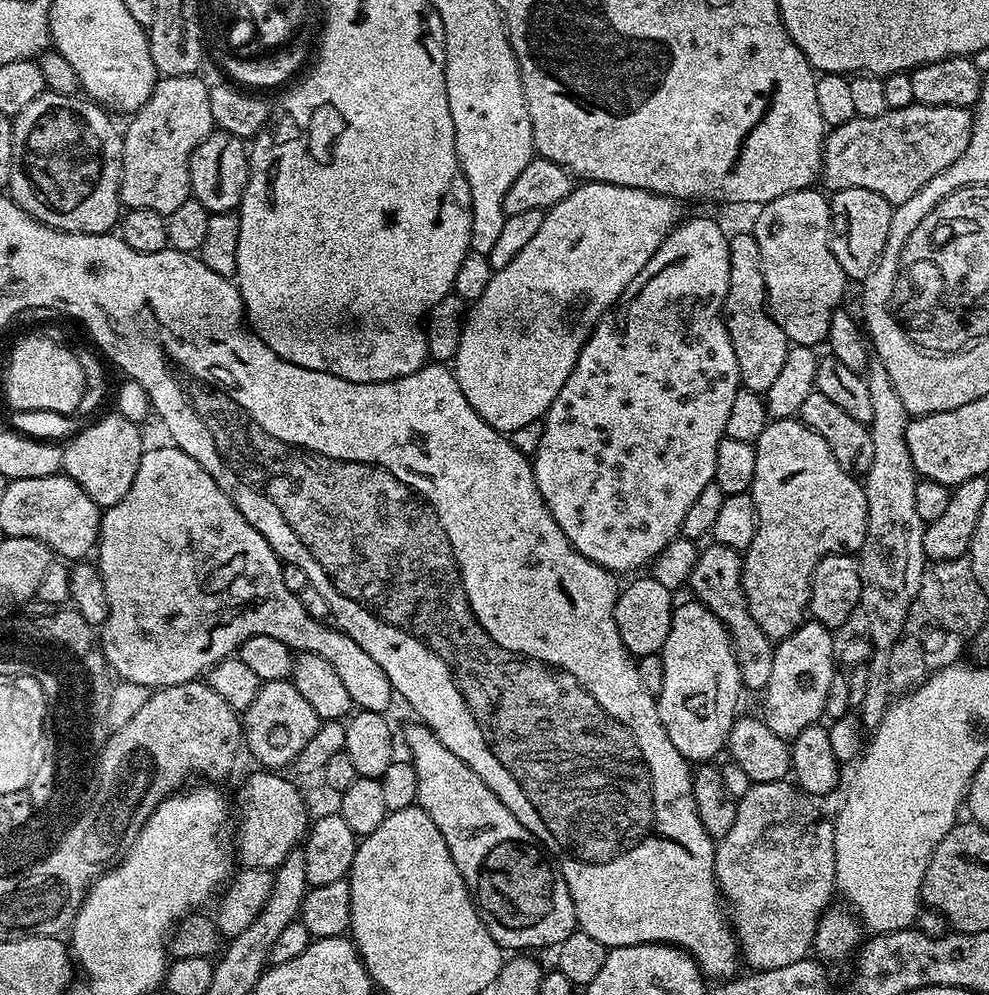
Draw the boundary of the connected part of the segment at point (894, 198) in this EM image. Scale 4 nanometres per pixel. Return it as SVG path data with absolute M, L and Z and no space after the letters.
M915 103L905 108L889 108L878 114L878 118L856 116L850 122L835 125L824 138L823 187L832 192L847 188L874 190L874 194L882 194L882 198L893 206L906 202L906 198L918 194L918 190L922 190L922 186L926 186L934 174L942 174L942 170L954 163L965 152L966 146L970 146L972 117L973 113L967 108Z

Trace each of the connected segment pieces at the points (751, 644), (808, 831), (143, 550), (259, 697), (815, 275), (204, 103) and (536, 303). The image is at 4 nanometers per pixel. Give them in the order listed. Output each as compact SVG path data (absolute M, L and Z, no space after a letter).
M712 542L709 543L709 548L706 547L701 551L700 557L698 558L698 562L694 566L694 574L690 574L690 578L687 582L687 587L689 589L692 588L691 595L695 597L695 599L699 600L701 604L705 604L707 608L712 611L719 619L724 623L724 627L728 629L728 636L732 639L732 649L734 650L734 654L736 655L736 661L738 662L738 666L740 667L740 682L741 685L745 689L748 688L752 692L756 692L756 694L763 693L764 689L768 687L768 683L770 682L770 673L772 667L774 667L774 642L768 637L766 634L762 634L762 626L758 626L758 622L754 620L754 614L750 612L750 606L746 602L746 594L744 593L744 562L741 556L741 553L736 552L730 546L722 546L721 544Z
M782 779L778 782L753 783L750 786L750 790L746 790L746 794L742 794L742 798L736 801L736 817L734 818L734 826L730 826L730 834L726 834L726 838L722 838L716 844L716 861L714 862L716 887L723 903L726 905L727 911L730 913L730 928L731 931L736 933L739 955L742 957L743 963L745 960L749 964L747 966L749 969L761 972L778 970L778 966L790 966L790 962L805 959L813 951L812 943L816 937L818 922L833 903L832 892L834 896L837 891L836 859L834 858L836 826L829 817L827 820L812 804L815 804L813 797L801 792L795 783L789 782L787 779Z
M175 446L167 447L149 447L145 451L144 457L138 462L138 474L134 474L134 482L130 486L126 498L122 498L122 502L118 502L114 506L103 509L100 517L98 569L101 580L105 584L108 614L102 623L104 633L102 631L99 633L98 641L109 669L120 680L138 682L138 686L146 686L149 690L178 686L203 677L208 669L213 668L219 660L229 659L240 649L242 642L246 642L246 638L250 638L254 634L266 634L270 638L278 638L297 653L313 652L318 654L318 658L326 658L326 662L330 662L330 666L334 666L338 678L342 678L346 691L350 693L352 703L357 709L366 712L387 713L389 711L388 696L391 697L393 691L382 666L378 666L378 662L374 662L374 658L370 658L370 654L366 654L366 650L362 650L362 646L358 646L358 642L354 642L354 638L350 638L335 626L323 628L325 625L307 612L302 606L299 595L288 590L285 583L282 582L282 561L276 551L268 545L266 538L262 538L262 534L258 534L258 530L254 530L254 526L250 526L250 522L246 522L246 518L242 518L238 506L234 506L234 502L230 502L228 495L218 486L218 482L214 482L214 478L210 478L210 474L206 474L206 470L202 470L202 466L198 466L198 462L194 462L194 458L190 458L190 454L186 454Z
M291 679L266 680L261 683L254 702L250 702L248 709L242 713L242 740L246 752L260 763L257 765L268 770L284 770L298 754L302 754L302 750L306 750L306 742L314 738L321 723L310 702L298 694Z
M815 187L803 188L790 194L782 194L782 198L774 198L774 202L759 205L756 225L750 228L758 242L758 251L762 254L762 274L768 291L768 306L772 317L782 326L789 345L820 344L828 338L830 318L836 309L845 303L844 284L846 277L842 266L838 266L838 258L830 250L828 227L830 226L829 197L823 191L816 192Z
M199 75L190 76L166 76L157 79L154 90L150 94L150 98L141 108L131 117L132 120L128 124L128 129L123 129L124 138L124 157L122 158L122 170L120 171L120 203L125 209L145 208L146 210L158 210L165 214L178 210L178 206L182 206L182 202L186 202L190 198L192 187L190 186L190 158L192 152L206 139L211 132L214 131L212 123L212 115L210 114L210 94L208 93L208 84L200 81Z
M584 182L573 187L572 192L562 202L558 202L544 212L542 227L538 229L538 234L534 234L534 238L530 238L530 242L522 246L522 250L515 255L508 266L502 266L493 271L490 286L486 286L486 294L482 294L482 298L471 305L464 321L460 345L454 357L454 375L462 394L466 394L466 402L470 402L472 409L489 426L505 434L511 434L514 430L518 430L518 426L526 426L526 422L534 422L543 417L548 407L554 402L554 398L558 398L558 390L566 386L566 378L570 378L574 370L580 347L587 342L588 335L592 333L598 321L616 305L616 299L622 294L622 290L626 290L626 286L634 282L634 274L638 274L642 266L646 266L646 262L654 258L654 250L658 250L658 246L662 246L665 238L672 233L682 216L680 208L682 208L681 201L646 190L638 190L630 186Z

